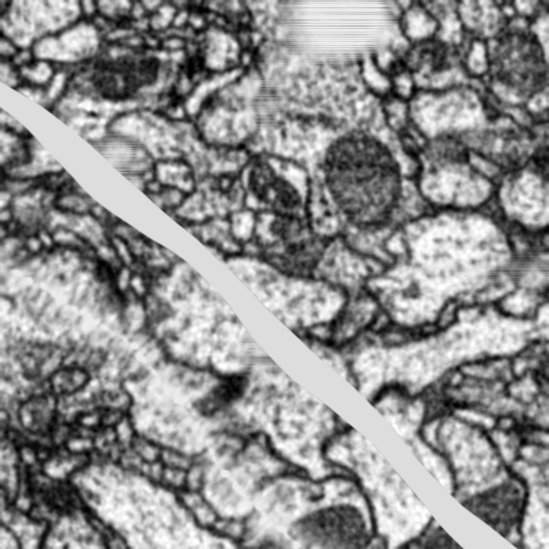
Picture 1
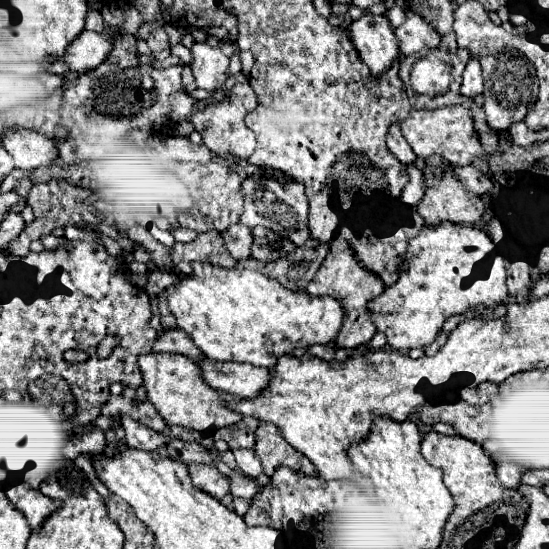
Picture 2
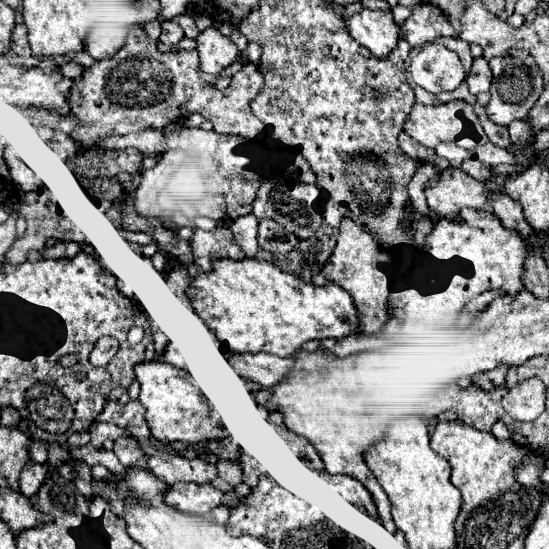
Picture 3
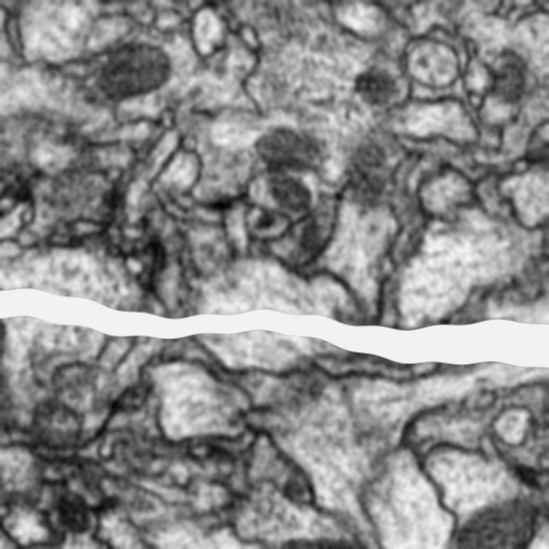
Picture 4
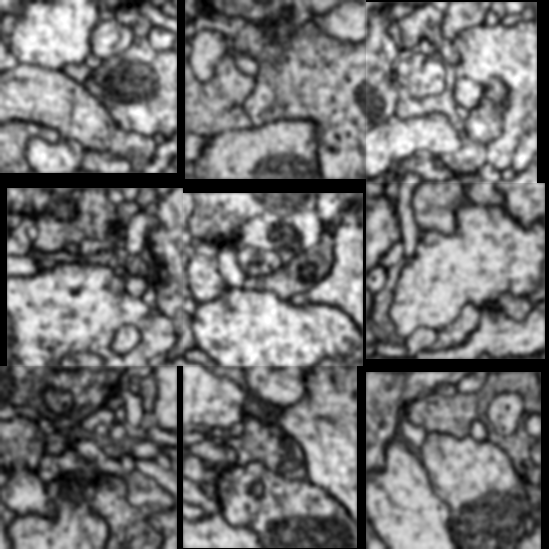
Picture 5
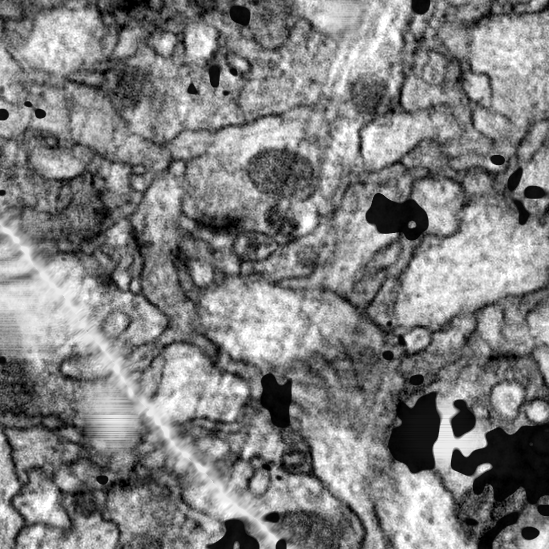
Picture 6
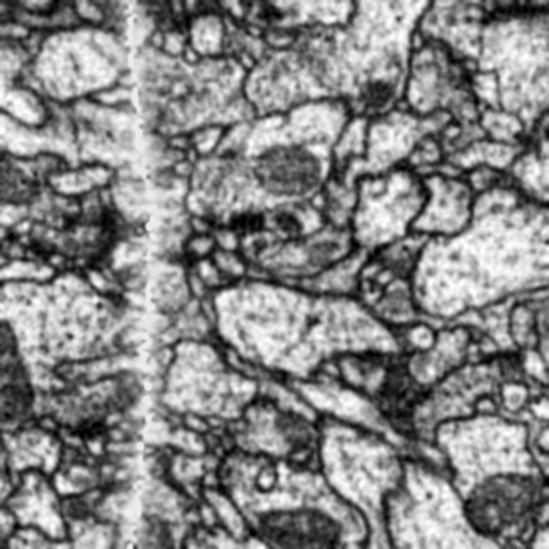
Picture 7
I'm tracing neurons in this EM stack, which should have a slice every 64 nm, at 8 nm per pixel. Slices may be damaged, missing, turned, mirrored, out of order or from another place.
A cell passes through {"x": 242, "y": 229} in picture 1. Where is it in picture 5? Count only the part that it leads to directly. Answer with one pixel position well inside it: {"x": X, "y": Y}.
{"x": 233, "y": 276}

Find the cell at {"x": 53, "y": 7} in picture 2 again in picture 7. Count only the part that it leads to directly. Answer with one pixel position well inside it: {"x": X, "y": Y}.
{"x": 74, "y": 64}

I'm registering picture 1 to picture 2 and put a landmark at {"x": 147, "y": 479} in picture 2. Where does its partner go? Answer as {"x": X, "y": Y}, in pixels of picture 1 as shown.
{"x": 134, "y": 506}

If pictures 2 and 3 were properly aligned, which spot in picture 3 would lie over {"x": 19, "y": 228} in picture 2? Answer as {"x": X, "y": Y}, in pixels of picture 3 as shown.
{"x": 12, "y": 235}

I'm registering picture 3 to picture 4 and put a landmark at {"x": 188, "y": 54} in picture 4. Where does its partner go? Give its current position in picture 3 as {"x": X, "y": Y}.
{"x": 195, "y": 72}

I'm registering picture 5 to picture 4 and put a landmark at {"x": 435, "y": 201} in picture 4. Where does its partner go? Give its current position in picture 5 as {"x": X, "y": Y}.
{"x": 428, "y": 210}

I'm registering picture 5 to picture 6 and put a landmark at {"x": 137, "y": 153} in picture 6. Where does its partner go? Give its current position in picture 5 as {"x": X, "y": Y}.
{"x": 138, "y": 150}

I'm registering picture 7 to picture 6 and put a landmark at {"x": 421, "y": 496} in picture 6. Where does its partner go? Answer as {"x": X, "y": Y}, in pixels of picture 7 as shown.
{"x": 428, "y": 494}

